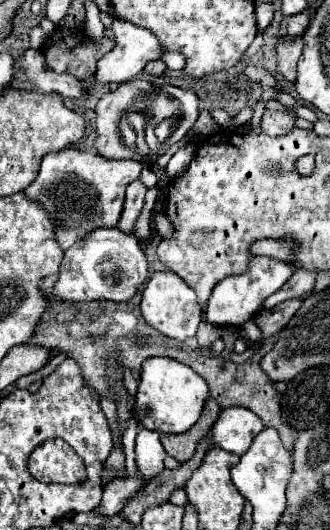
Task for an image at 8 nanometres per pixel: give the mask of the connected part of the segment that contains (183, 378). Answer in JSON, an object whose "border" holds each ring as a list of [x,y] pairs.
{"border":[[[147,359],[141,369],[141,381],[135,397],[133,413],[139,419],[139,425],[159,433],[185,433],[191,429],[209,397],[209,387],[201,375],[191,371],[187,365],[181,365],[175,359]]]}

